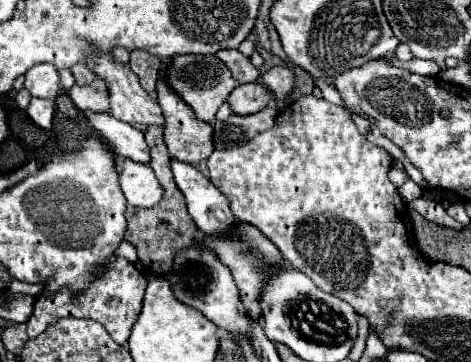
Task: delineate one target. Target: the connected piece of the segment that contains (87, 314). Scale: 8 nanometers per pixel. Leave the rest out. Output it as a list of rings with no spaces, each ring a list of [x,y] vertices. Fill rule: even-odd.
[[[111,255],[103,265],[101,265],[101,275],[81,293],[73,293],[69,289],[59,289],[55,293],[51,291],[43,291],[33,305],[33,313],[27,321],[27,335],[29,339],[35,339],[37,335],[41,335],[49,325],[51,325],[51,317],[53,319],[65,319],[65,317],[79,317],[79,319],[93,319],[97,323],[101,323],[107,333],[111,335],[111,339],[119,345],[123,345],[129,335],[131,335],[131,327],[137,321],[139,313],[141,313],[141,305],[143,305],[143,295],[147,289],[147,279],[145,275],[125,257],[119,255]]]

